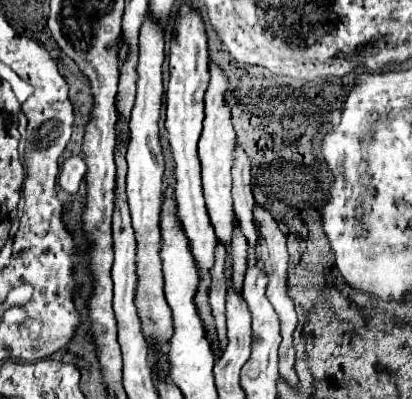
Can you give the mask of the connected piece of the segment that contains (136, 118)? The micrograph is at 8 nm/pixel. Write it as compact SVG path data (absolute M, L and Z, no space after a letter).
M151 18L143 24L139 34L139 92L135 100L135 110L131 112L131 142L127 150L127 198L133 218L133 230L137 238L137 258L139 258L139 296L137 310L143 322L143 334L147 338L149 350L157 350L165 344L173 334L173 318L171 308L163 294L163 272L161 272L161 232L159 232L159 214L163 204L163 174L165 174L165 158L159 142L159 114L163 100L163 34L151 26Z

